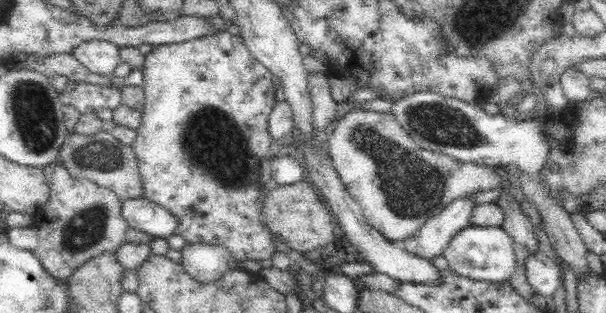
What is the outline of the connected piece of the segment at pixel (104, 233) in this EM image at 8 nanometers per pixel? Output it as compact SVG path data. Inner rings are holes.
M49 164L43 168L43 171L46 184L50 189L50 201L34 215L32 224L37 228L39 242L33 253L54 280L66 280L92 257L98 257L110 251L115 253L124 245L126 231L129 228L128 222L122 216L122 200L114 191L99 187L88 179L75 179L62 165Z

